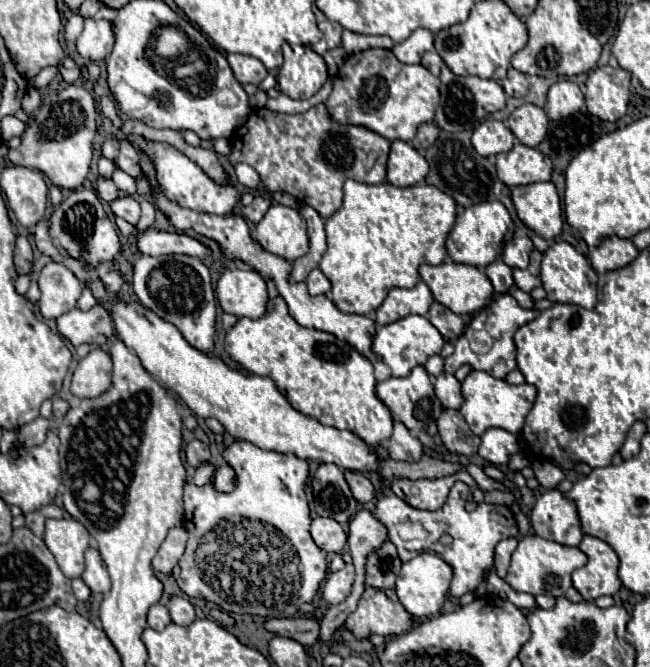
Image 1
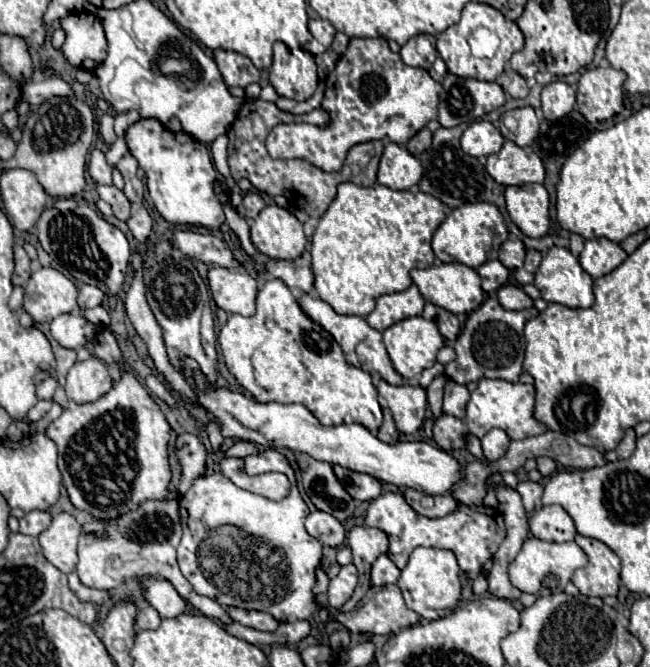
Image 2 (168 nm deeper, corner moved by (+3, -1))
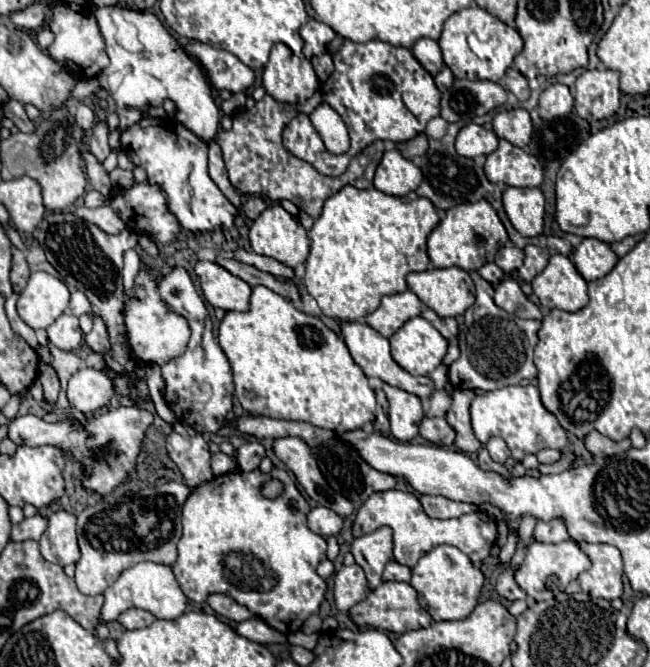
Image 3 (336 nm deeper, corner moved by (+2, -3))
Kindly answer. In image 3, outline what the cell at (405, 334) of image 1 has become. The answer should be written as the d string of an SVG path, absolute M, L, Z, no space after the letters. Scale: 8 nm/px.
M422 316L410 318L390 336L392 358L412 376L426 376L440 366L448 342Z

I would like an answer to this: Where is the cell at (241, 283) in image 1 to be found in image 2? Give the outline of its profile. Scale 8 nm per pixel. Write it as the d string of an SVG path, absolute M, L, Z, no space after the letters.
M213 266L207 272L209 290L219 308L229 314L253 316L255 312L255 296L257 296L257 280L247 272L233 272L229 268Z

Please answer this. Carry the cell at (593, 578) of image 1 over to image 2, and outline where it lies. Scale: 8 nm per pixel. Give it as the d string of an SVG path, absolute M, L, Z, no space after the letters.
M575 536L575 542L589 556L589 564L573 574L573 584L585 596L617 596L619 590L619 556L599 540Z

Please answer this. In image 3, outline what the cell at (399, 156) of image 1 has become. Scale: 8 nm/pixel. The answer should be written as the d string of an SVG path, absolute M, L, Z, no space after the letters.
M386 150L374 176L374 186L392 196L406 196L422 182L422 172L398 150Z

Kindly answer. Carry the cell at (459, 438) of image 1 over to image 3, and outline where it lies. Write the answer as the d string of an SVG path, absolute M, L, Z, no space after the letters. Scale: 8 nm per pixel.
M424 418L420 422L420 436L438 446L454 446L456 432L444 418Z

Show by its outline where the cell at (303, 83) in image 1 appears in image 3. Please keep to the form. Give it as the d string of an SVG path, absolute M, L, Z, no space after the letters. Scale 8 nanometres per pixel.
M276 44L262 74L266 92L286 104L300 104L318 90L318 76L306 58L298 58L286 44Z

